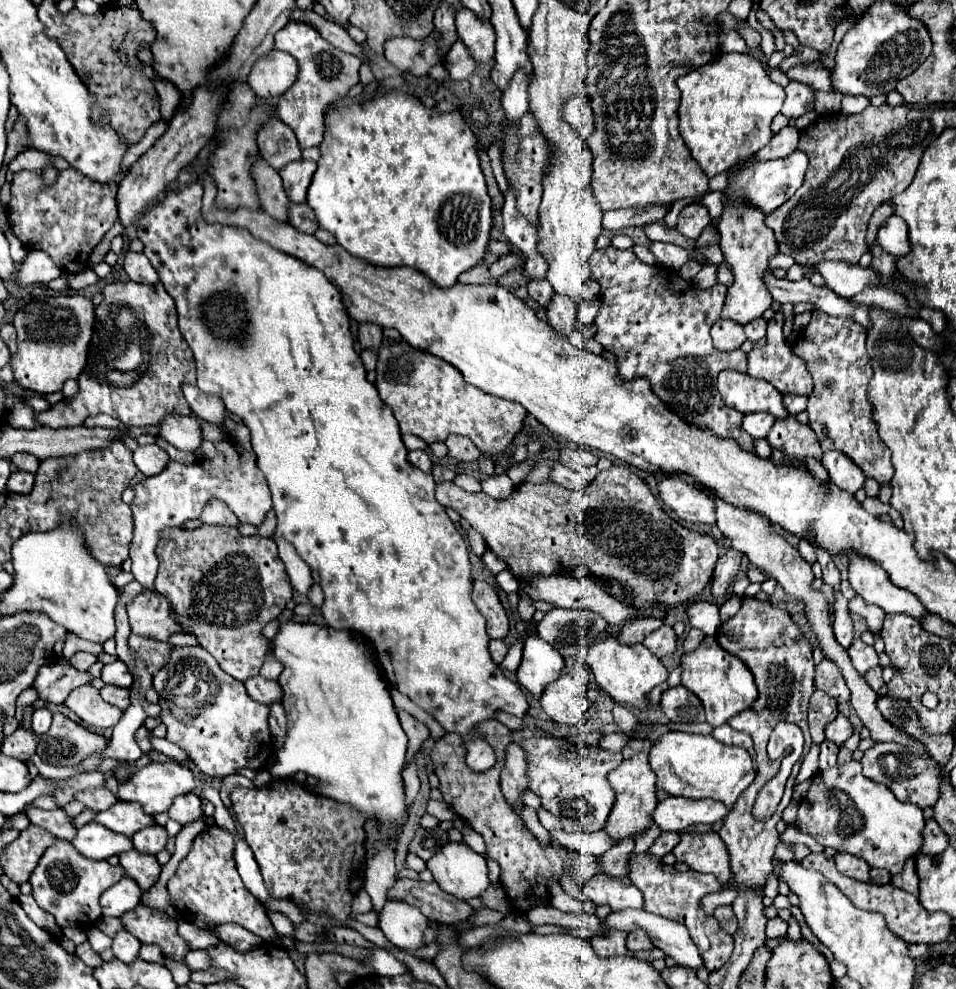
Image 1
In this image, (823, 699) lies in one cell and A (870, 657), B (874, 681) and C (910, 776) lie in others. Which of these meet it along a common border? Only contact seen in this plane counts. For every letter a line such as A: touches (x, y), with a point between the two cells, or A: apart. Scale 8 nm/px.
A: apart
B: apart
C: apart

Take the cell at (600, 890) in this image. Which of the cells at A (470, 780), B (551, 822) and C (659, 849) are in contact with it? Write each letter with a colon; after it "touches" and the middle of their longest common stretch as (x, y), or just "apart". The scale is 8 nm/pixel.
A: touches (591, 878)
B: apart
C: apart

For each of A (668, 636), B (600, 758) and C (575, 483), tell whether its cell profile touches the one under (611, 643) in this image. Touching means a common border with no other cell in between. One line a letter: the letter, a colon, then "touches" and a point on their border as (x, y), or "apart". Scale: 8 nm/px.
A: touches (650, 651)
B: apart
C: apart

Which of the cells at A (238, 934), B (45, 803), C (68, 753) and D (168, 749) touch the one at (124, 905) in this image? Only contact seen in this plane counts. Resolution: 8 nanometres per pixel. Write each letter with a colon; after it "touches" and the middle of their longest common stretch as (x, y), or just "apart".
A: apart
B: apart
C: apart
D: apart

